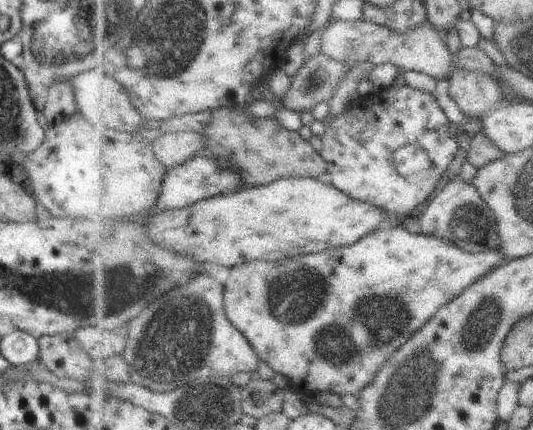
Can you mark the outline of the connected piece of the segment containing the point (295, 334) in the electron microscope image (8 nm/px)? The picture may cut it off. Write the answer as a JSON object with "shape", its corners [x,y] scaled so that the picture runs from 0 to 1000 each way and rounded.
{"shape":[[[749,523],[722,526],[655,574],[612,579],[583,593],[559,593],[525,609],[477,607],[473,614],[462,612],[441,619],[433,626],[420,660],[424,672],[424,726],[430,730],[430,742],[471,791],[490,837],[499,840],[518,867],[544,879],[546,888],[567,893],[567,909],[574,909],[578,916],[630,912],[638,921],[647,916],[672,921],[694,891],[704,886],[722,842],[760,800],[765,800],[786,767],[795,765],[831,712],[844,707],[901,647],[947,612],[947,586],[936,577],[919,579],[906,588],[887,588],[872,584],[867,574],[844,563],[844,556],[799,547],[792,540],[773,544],[773,540]]]}

